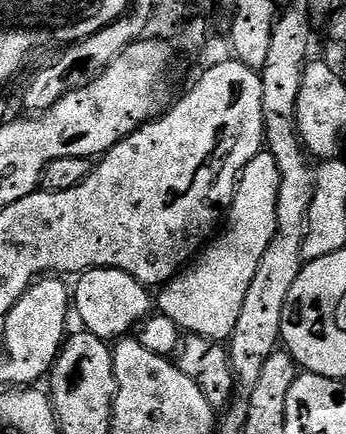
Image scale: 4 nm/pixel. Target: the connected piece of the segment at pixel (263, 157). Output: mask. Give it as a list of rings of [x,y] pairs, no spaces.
[[[266,151],[253,155],[235,184],[235,198],[225,214],[225,224],[186,268],[158,290],[158,312],[173,319],[180,330],[220,343],[230,338],[233,327],[237,327],[237,315],[241,315],[241,303],[245,303],[249,283],[253,283],[253,275],[257,275],[261,255],[265,255],[265,247],[269,247],[277,231],[279,183],[273,155]]]

